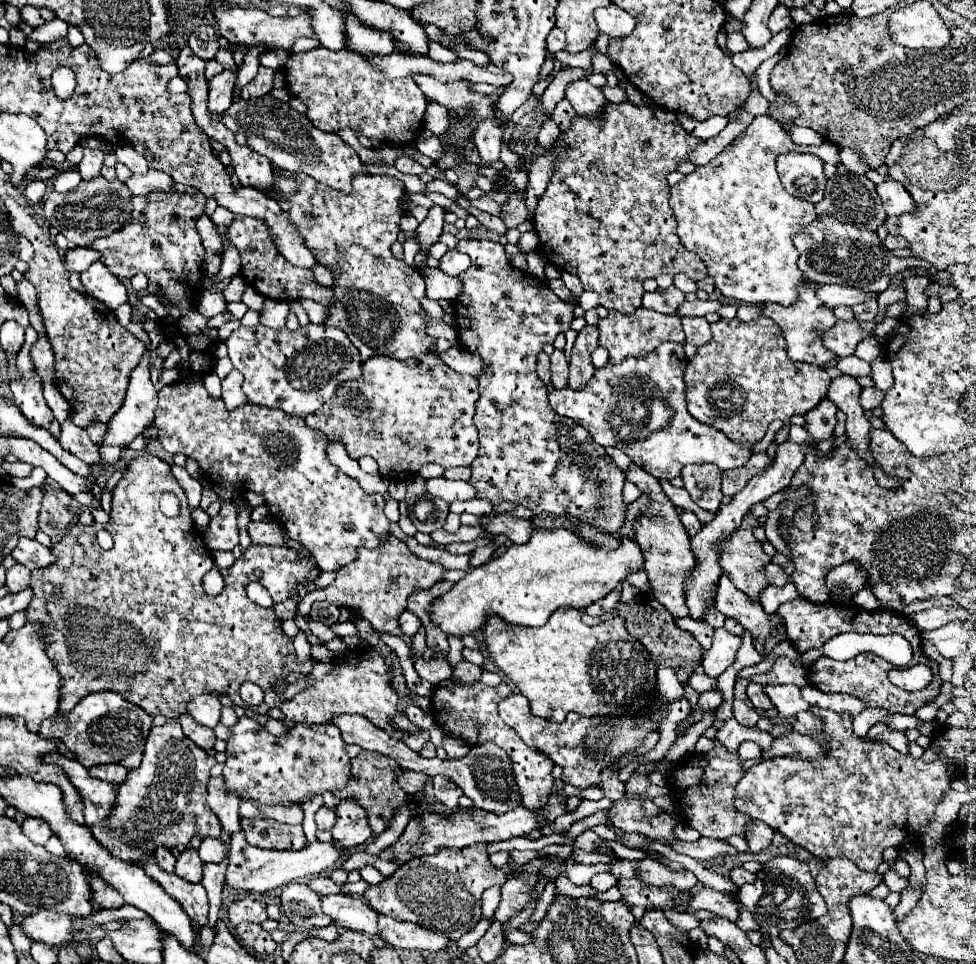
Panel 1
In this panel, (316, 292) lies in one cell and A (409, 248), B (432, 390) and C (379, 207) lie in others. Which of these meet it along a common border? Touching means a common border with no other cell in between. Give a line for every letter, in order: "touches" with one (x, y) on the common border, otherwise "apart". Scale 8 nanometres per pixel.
A: apart
B: apart
C: touches (333, 297)

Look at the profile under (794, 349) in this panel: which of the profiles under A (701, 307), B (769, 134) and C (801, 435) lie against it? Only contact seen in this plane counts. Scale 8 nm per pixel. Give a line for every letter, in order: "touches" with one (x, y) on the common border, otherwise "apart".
A: apart
B: touches (797, 298)
C: apart

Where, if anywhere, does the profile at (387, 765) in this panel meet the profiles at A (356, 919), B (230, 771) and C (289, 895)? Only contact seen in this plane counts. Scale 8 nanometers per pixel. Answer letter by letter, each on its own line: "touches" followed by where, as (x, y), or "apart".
A: apart
B: touches (348, 778)
C: apart

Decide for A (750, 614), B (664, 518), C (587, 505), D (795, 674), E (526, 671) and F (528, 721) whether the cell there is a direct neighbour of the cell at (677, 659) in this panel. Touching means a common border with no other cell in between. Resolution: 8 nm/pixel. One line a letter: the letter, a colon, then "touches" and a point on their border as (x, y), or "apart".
A: apart
B: touches (662, 605)
C: apart
D: apart
E: touches (636, 638)
F: touches (674, 673)

